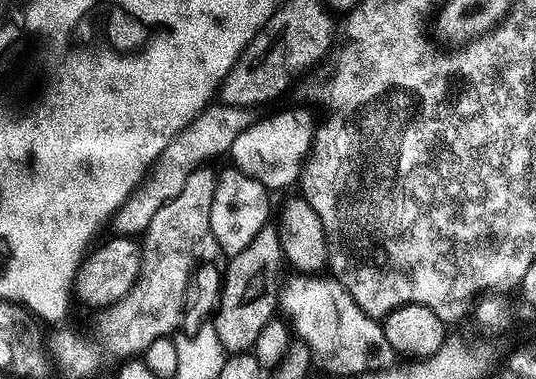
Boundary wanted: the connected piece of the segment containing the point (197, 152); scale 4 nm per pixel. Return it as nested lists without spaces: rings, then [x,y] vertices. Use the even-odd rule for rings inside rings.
[[[223,102],[213,103],[205,108],[189,128],[184,128],[168,144],[166,150],[152,166],[150,175],[143,185],[129,196],[128,201],[116,213],[115,231],[122,236],[139,237],[150,226],[150,218],[154,218],[154,214],[158,214],[158,210],[162,210],[162,206],[166,206],[166,202],[170,202],[170,198],[174,198],[178,190],[182,190],[191,172],[195,168],[205,167],[210,162],[208,160],[214,156],[222,152],[227,153],[231,149],[234,138],[238,138],[238,134],[246,130],[253,119],[253,113],[249,109],[232,108]]]

